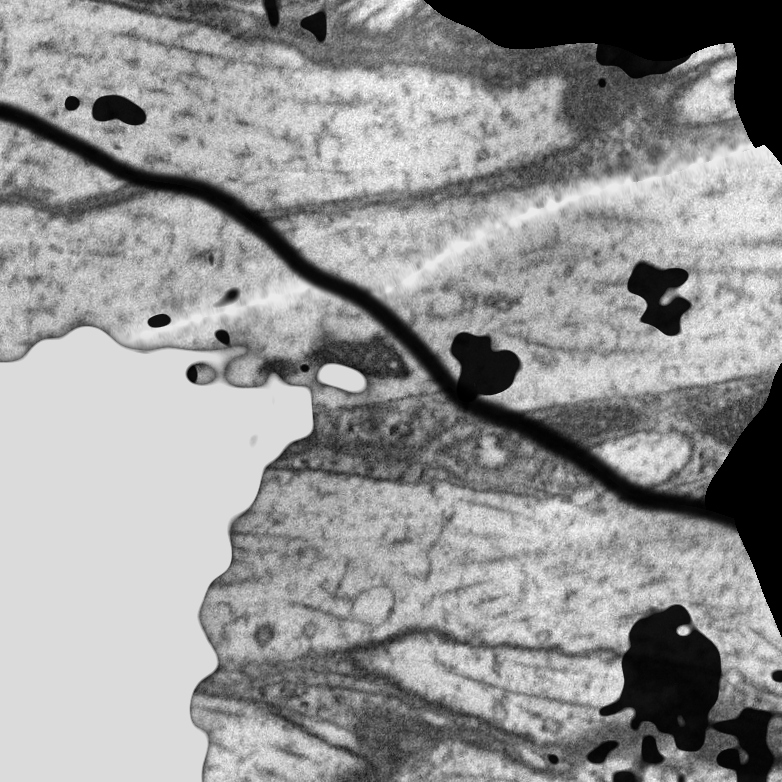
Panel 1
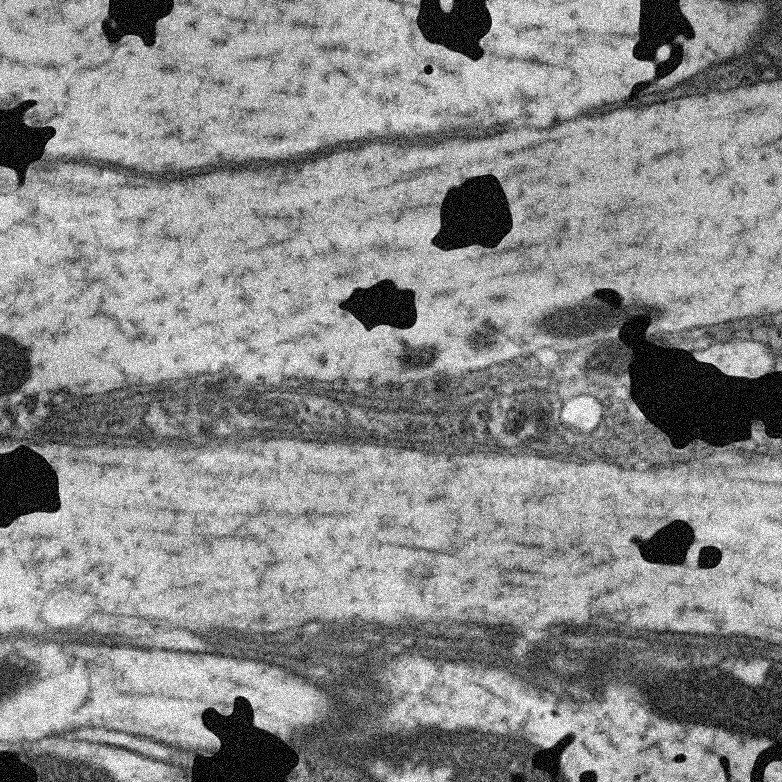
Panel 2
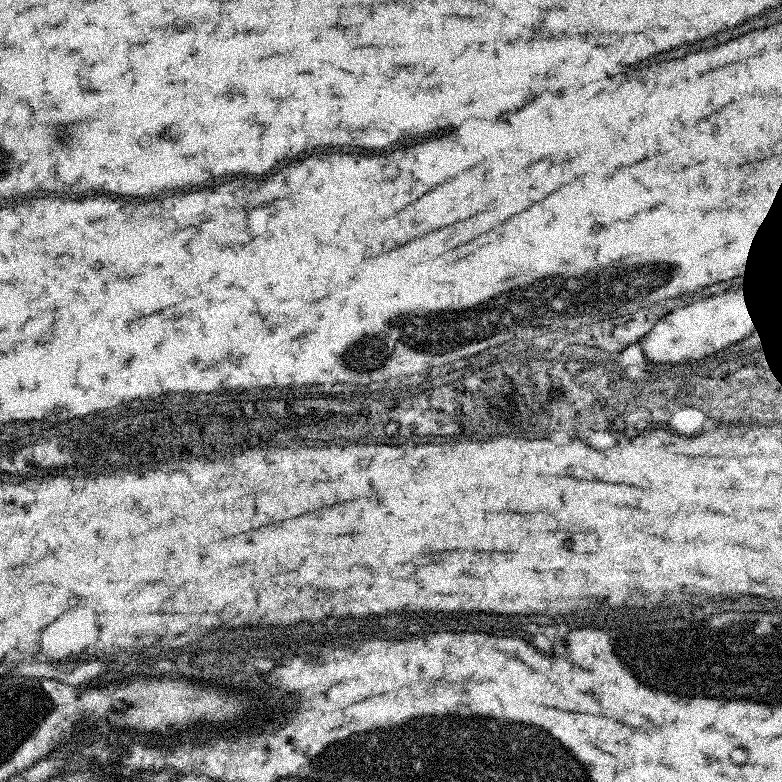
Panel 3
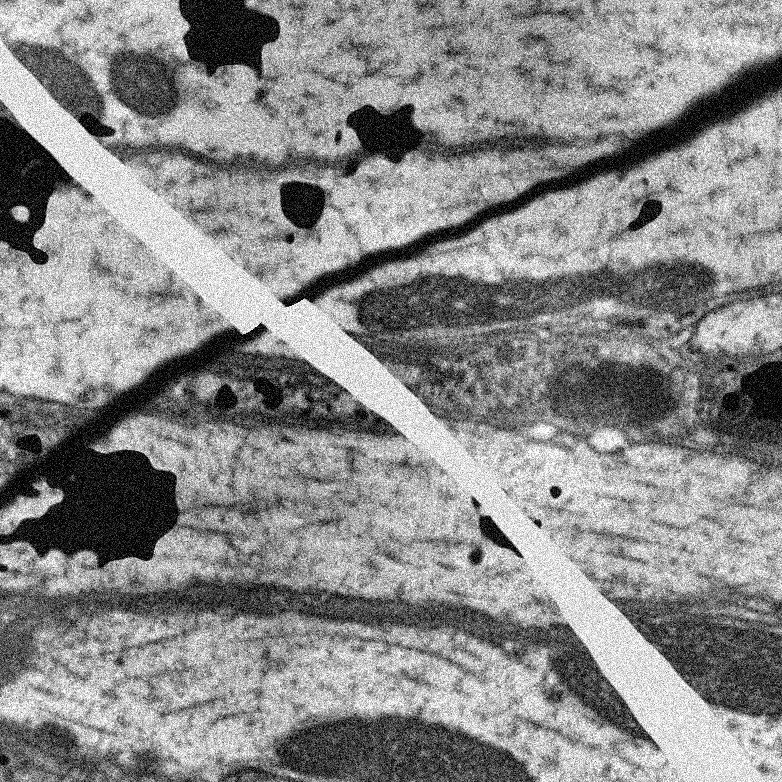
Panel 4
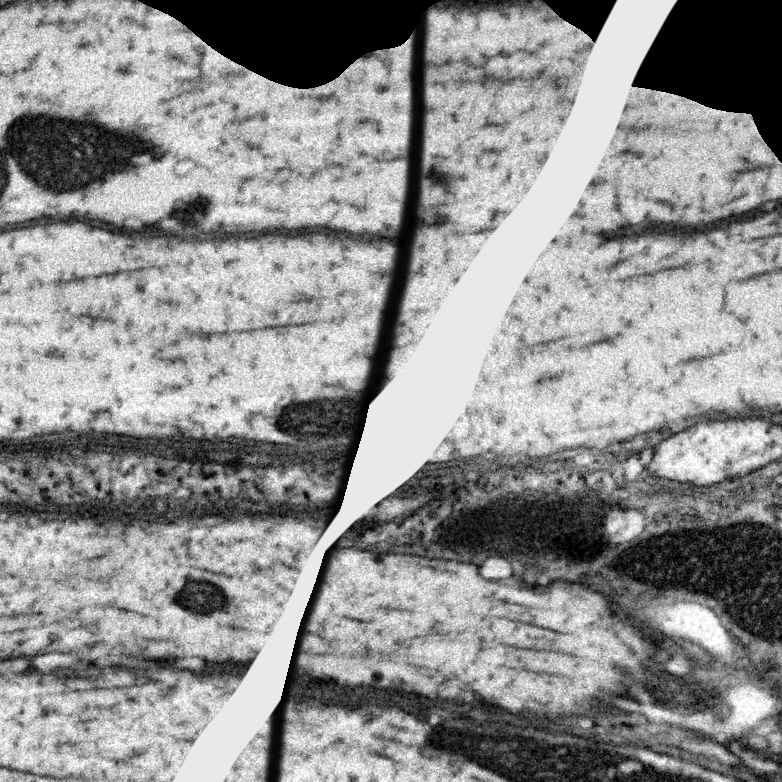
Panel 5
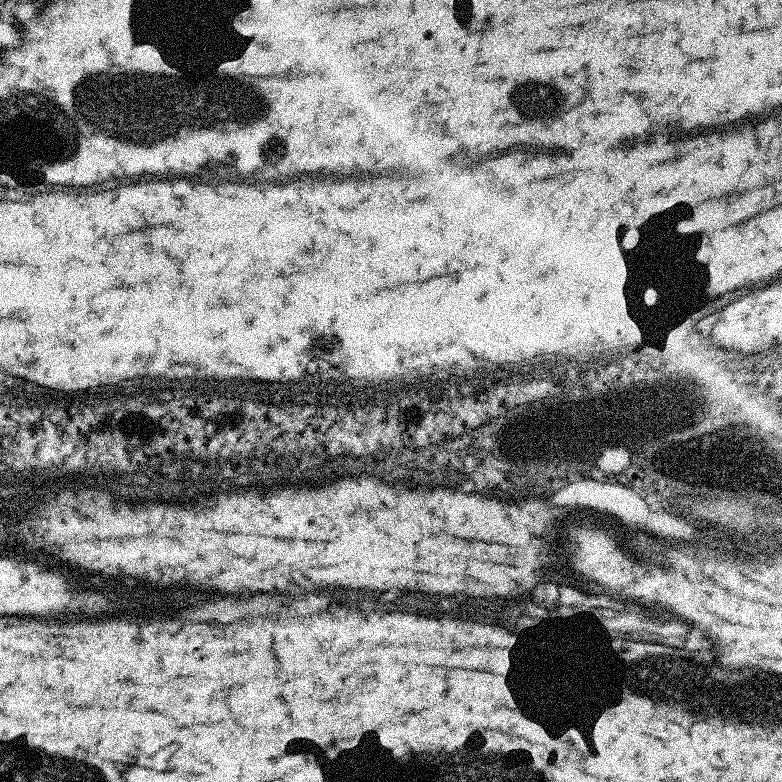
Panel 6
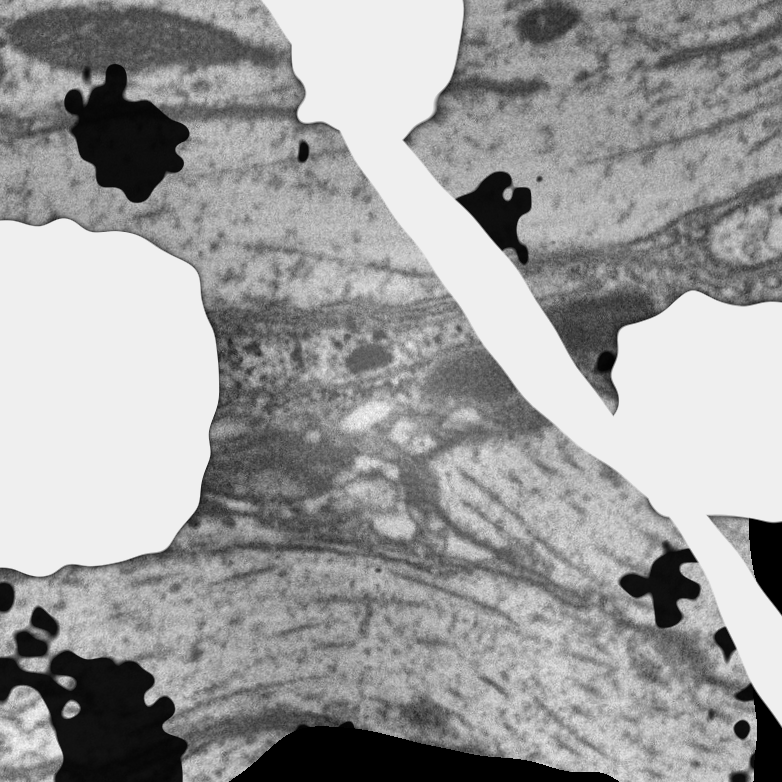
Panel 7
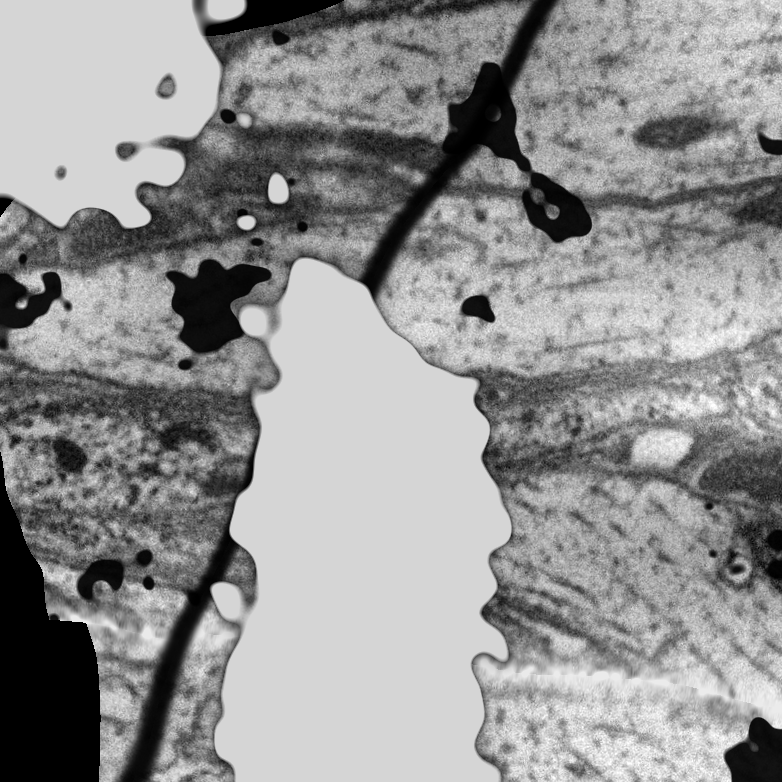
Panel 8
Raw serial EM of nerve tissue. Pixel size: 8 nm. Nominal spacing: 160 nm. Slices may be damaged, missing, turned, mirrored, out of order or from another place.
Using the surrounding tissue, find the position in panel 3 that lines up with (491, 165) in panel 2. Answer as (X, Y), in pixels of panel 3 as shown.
(447, 154)

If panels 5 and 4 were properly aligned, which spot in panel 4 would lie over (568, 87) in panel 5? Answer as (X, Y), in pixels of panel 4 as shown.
(700, 16)

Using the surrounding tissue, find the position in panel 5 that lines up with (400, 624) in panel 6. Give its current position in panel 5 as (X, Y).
(304, 700)

